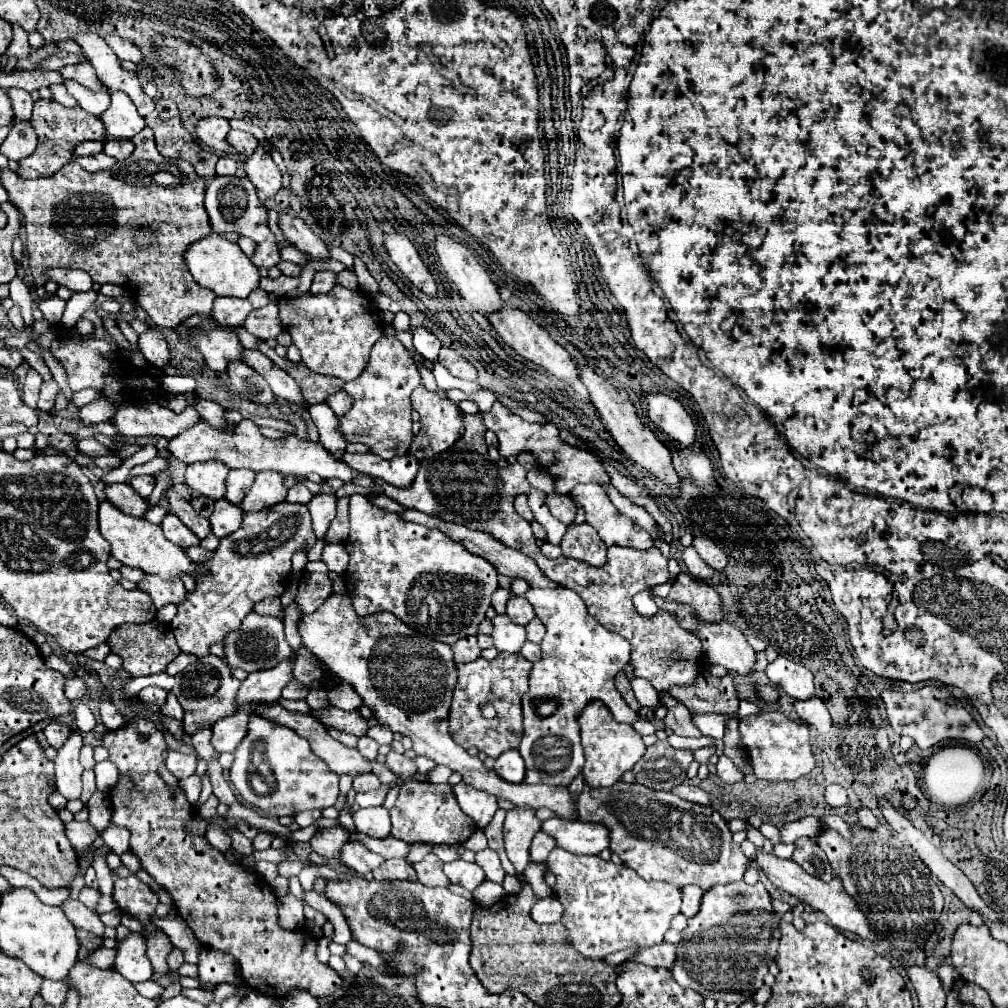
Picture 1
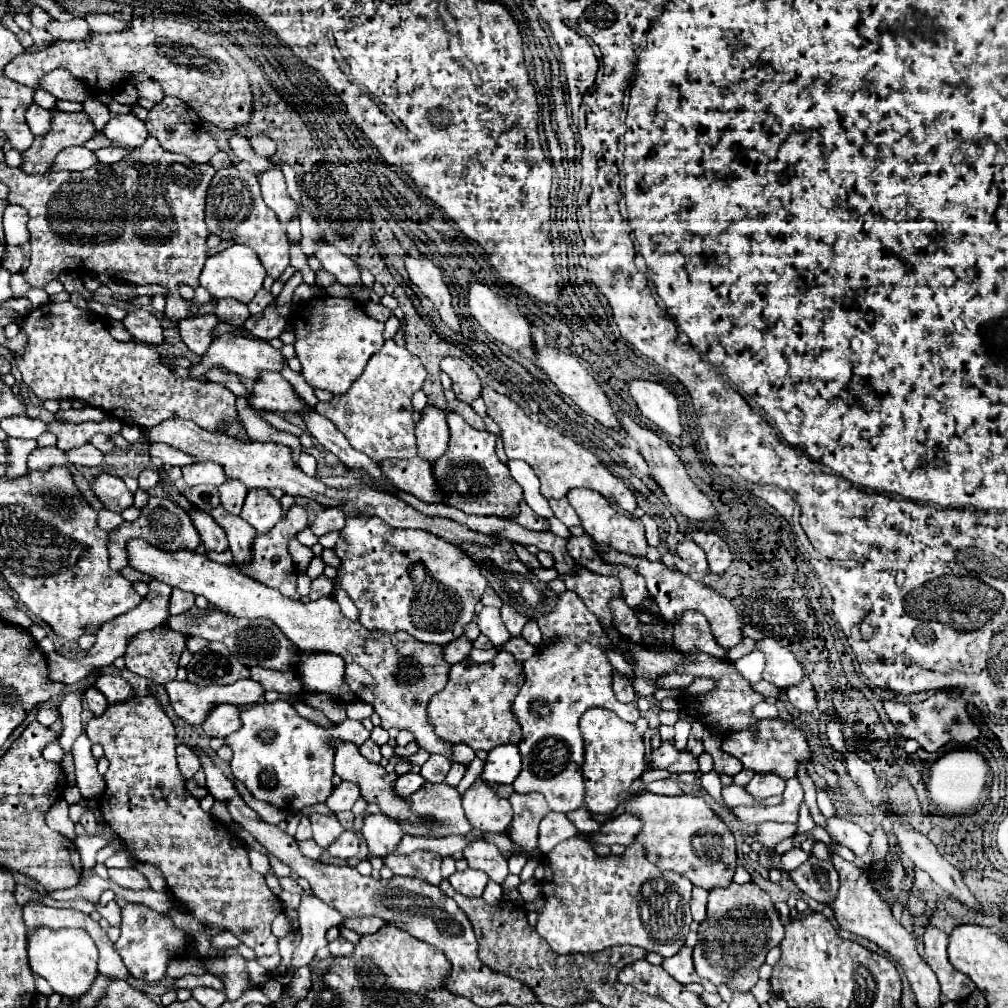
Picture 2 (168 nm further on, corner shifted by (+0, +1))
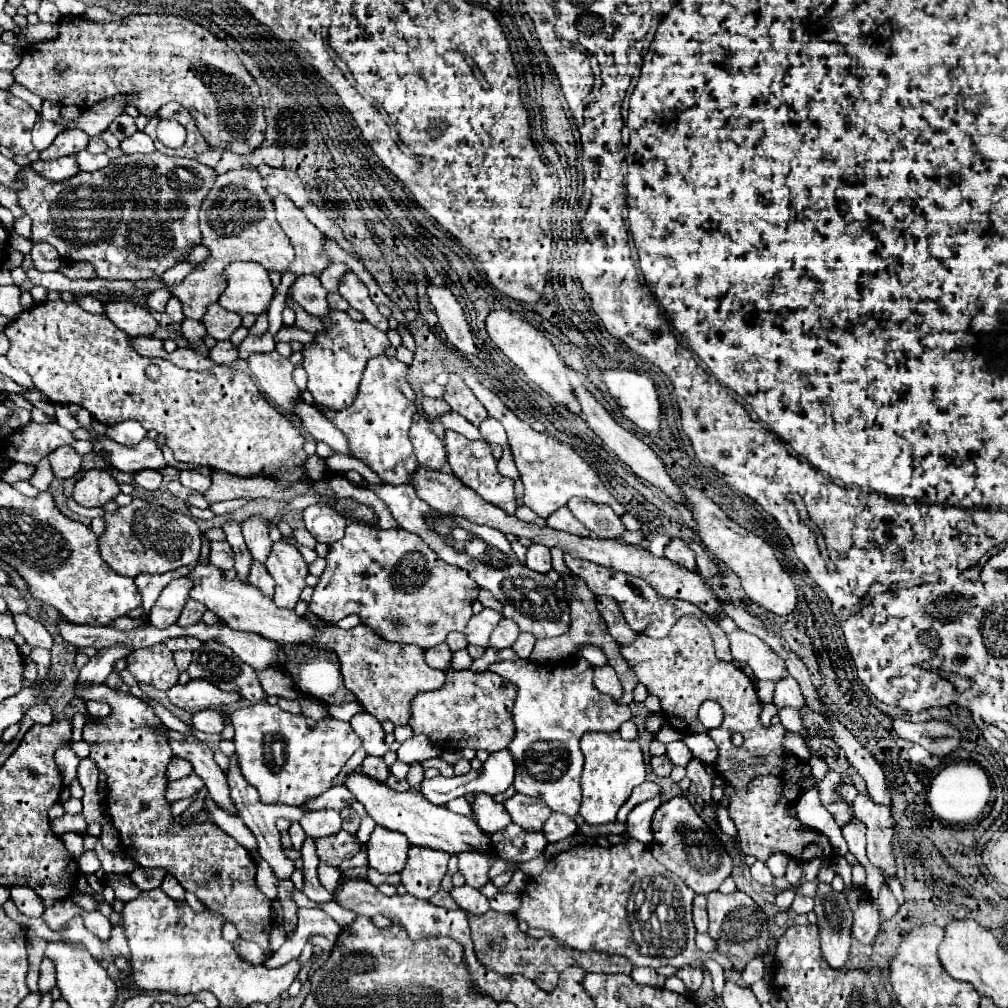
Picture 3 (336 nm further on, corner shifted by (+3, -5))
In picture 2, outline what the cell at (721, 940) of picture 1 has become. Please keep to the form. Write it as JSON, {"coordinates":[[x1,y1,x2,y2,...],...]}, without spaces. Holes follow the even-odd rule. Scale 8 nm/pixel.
{"coordinates":[[735,884,709,890,707,918,697,930,699,942,693,948,693,964,697,976,727,986,731,992,749,992,759,980,759,968,773,946,783,940,783,924,769,894,757,884]]}

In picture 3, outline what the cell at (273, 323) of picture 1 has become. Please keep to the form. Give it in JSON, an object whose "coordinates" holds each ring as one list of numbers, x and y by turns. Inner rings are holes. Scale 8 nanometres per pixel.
{"coordinates":[[268,332,264,336,246,336,244,342,238,346,238,354,242,360,246,360,248,354,266,354,272,352,274,346,276,342]]}

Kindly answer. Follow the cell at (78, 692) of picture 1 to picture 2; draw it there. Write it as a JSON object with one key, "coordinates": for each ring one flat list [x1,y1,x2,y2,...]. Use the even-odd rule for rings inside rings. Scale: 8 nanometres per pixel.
{"coordinates":[[87,688,85,690,85,702,87,702,87,706,89,706,89,710,95,714,95,716,101,716,103,712,105,712,105,708,107,708,107,700,105,700,105,696,97,690,97,688]]}

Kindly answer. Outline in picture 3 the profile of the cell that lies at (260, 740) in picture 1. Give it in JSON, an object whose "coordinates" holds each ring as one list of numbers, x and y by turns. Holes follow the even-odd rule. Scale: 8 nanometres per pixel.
{"coordinates":[[252,704,248,708,240,708,230,714,232,724,236,728,234,744,236,754,240,758,240,768,244,778,258,790,260,800,264,804,288,804,300,806,306,798,318,796,334,786,334,780,348,758,362,746,362,740,352,730,350,722,342,720,312,720,302,714,284,712,280,706,270,704]]}

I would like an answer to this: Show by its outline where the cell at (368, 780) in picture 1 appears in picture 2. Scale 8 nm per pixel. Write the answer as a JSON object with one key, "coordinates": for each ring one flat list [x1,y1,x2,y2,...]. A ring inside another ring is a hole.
{"coordinates":[[341,782,339,786,333,788,329,800,327,800,327,806,337,814,337,812,343,812,343,810,351,810,353,802,359,798,359,788,357,784,349,784,349,782]]}

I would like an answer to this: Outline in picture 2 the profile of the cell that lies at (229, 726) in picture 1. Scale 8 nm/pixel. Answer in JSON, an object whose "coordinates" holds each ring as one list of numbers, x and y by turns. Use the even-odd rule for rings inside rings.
{"coordinates":[[219,704,207,716,203,730,209,738,227,738,241,728,239,708,233,704]]}

